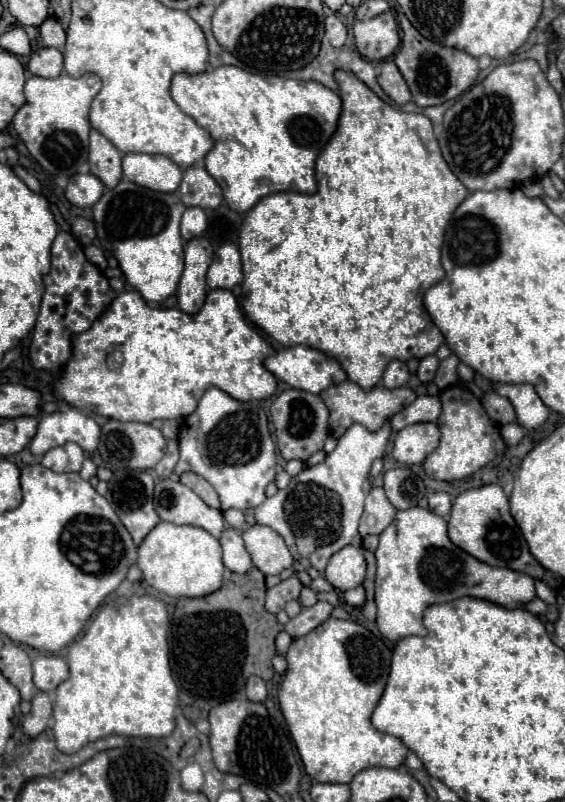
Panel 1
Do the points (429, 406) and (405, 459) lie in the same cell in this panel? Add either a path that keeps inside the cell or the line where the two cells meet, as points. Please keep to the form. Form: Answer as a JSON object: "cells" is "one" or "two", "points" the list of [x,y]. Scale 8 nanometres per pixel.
{"cells":"two","points":[[394,433],[401,431],[402,429],[404,429],[404,427],[407,427],[408,425],[413,425],[416,423],[437,422]]}

